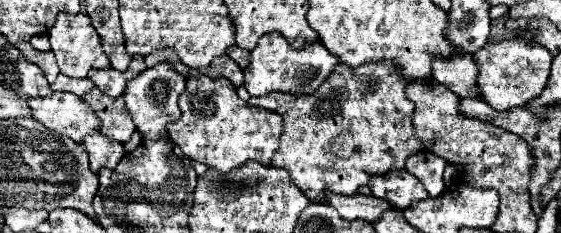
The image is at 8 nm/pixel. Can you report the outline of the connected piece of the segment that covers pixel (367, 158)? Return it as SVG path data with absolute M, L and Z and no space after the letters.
M364 64L362 68L338 68L330 74L322 88L310 96L294 96L282 92L270 92L264 96L254 96L248 102L284 116L280 148L274 154L272 166L284 168L290 174L290 180L318 204L328 204L326 192L354 196L360 186L368 184L370 174L390 172L392 168L404 168L404 162L414 152L422 152L422 142L412 132L412 114L414 104L406 98L404 86L406 78L398 76L390 64Z

